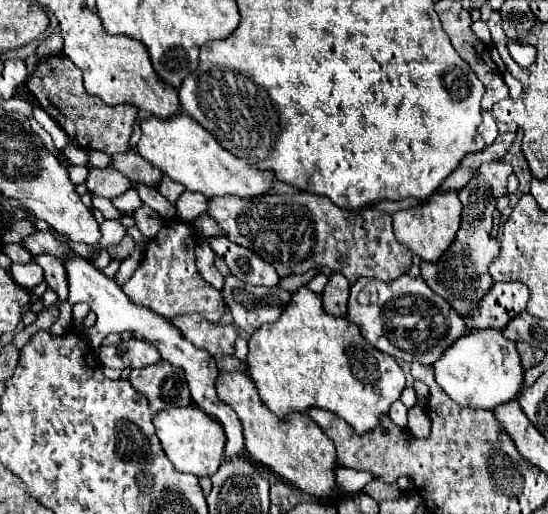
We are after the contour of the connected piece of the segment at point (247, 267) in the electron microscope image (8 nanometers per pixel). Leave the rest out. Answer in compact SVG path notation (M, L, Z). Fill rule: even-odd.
M199 231L199 239L209 243L209 247L227 263L227 267L231 269L231 275L235 275L243 283L265 285L265 287L275 287L279 283L279 275L277 271L273 271L273 265L265 263L247 247L231 243L227 237L209 239L201 231Z

